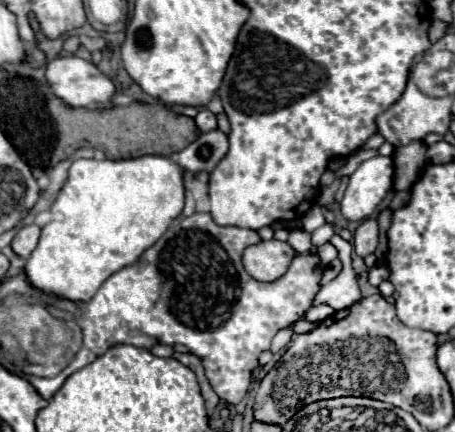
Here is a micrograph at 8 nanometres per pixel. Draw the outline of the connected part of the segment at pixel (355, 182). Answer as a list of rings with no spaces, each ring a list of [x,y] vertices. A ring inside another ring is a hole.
[[[375,156],[359,164],[349,176],[349,186],[341,200],[341,214],[351,222],[369,218],[393,186],[393,160]]]

